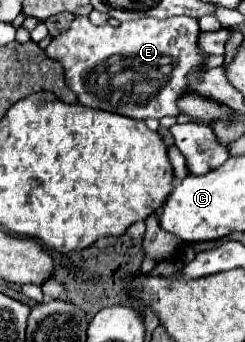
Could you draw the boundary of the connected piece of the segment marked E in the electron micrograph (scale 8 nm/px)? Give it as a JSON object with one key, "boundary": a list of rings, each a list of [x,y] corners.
{"boundary":[[[76,16],[70,24],[70,30],[52,38],[46,54],[64,64],[66,82],[78,94],[80,104],[88,108],[116,112],[136,120],[160,120],[162,116],[180,114],[176,100],[182,96],[182,92],[190,90],[190,86],[186,84],[186,72],[202,68],[202,54],[196,46],[198,32],[198,20],[192,16],[172,16],[166,20],[132,20],[122,22],[118,28],[110,24],[94,26],[86,16]]]}

